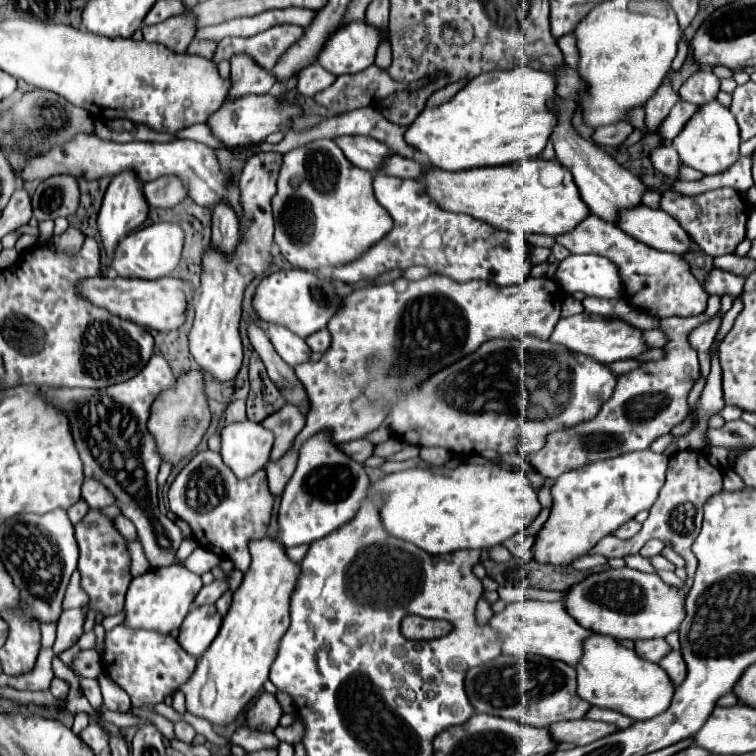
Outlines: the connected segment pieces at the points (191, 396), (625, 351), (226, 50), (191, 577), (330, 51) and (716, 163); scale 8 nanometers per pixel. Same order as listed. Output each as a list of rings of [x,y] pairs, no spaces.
[[[191,371],[179,379],[175,393],[167,393],[163,401],[155,401],[155,409],[151,411],[149,429],[155,433],[155,441],[159,441],[159,453],[163,459],[169,459],[173,465],[183,459],[187,453],[195,451],[201,443],[207,427],[209,427],[209,407],[205,401],[205,393],[201,389],[201,373]]]
[[[581,313],[573,315],[569,319],[559,319],[559,325],[555,327],[555,333],[551,335],[551,341],[565,345],[571,351],[589,355],[601,363],[615,363],[621,359],[635,359],[643,353],[651,351],[647,341],[643,339],[643,331],[633,327],[631,323],[619,319],[619,317],[605,317],[605,315],[591,315]]]
[[[275,25],[253,37],[225,37],[217,43],[211,61],[219,65],[223,59],[231,61],[235,55],[249,55],[263,69],[271,69],[301,35],[303,27],[299,25]]]
[[[169,565],[161,569],[151,569],[141,577],[135,577],[129,585],[127,597],[125,597],[125,625],[137,627],[137,629],[155,629],[161,633],[169,633],[177,629],[185,615],[191,609],[191,601],[197,597],[199,589],[203,587],[201,577],[197,573],[191,573],[183,565]]]
[[[351,21],[349,25],[343,25],[343,29],[339,29],[323,47],[317,63],[327,69],[333,75],[343,75],[343,73],[359,73],[363,69],[367,69],[373,59],[375,59],[375,51],[377,45],[381,41],[381,31],[371,29],[369,25],[365,25],[363,21]]]
[[[715,99],[697,109],[697,113],[687,121],[687,125],[681,129],[681,133],[673,139],[671,145],[675,147],[685,165],[701,171],[703,175],[715,175],[725,171],[739,159],[739,143],[741,139],[735,115],[729,107],[721,105]]]

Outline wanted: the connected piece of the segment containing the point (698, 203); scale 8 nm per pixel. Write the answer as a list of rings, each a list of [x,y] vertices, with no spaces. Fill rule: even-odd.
[[[721,187],[715,191],[707,191],[703,195],[681,195],[673,189],[665,189],[661,195],[661,209],[669,213],[673,219],[677,219],[687,233],[691,233],[691,239],[711,257],[735,253],[737,245],[745,239],[745,223],[749,205],[745,197],[735,191],[733,187]]]

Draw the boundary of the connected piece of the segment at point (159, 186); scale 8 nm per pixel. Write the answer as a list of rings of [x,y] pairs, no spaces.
[[[159,177],[159,181],[143,185],[143,195],[151,207],[175,207],[187,197],[187,189],[175,177]]]

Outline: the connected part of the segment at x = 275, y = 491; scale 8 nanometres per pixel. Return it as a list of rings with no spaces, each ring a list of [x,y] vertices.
[[[287,451],[279,461],[273,461],[267,465],[267,477],[269,477],[269,491],[273,497],[281,495],[287,481],[291,479],[291,473],[295,473],[295,461],[297,461],[297,453]]]

